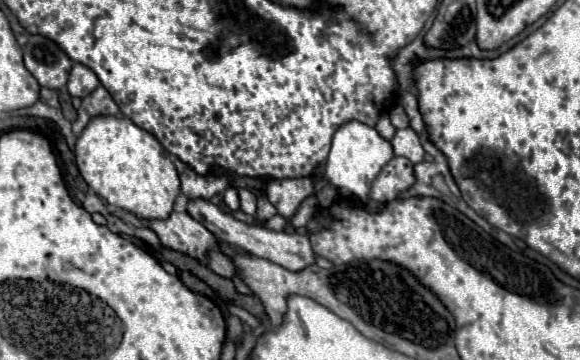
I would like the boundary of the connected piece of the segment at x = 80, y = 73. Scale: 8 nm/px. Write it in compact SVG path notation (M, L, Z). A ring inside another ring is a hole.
M73 63L73 69L69 73L69 83L67 83L67 89L73 97L85 97L97 85L99 85L99 79L87 65Z

